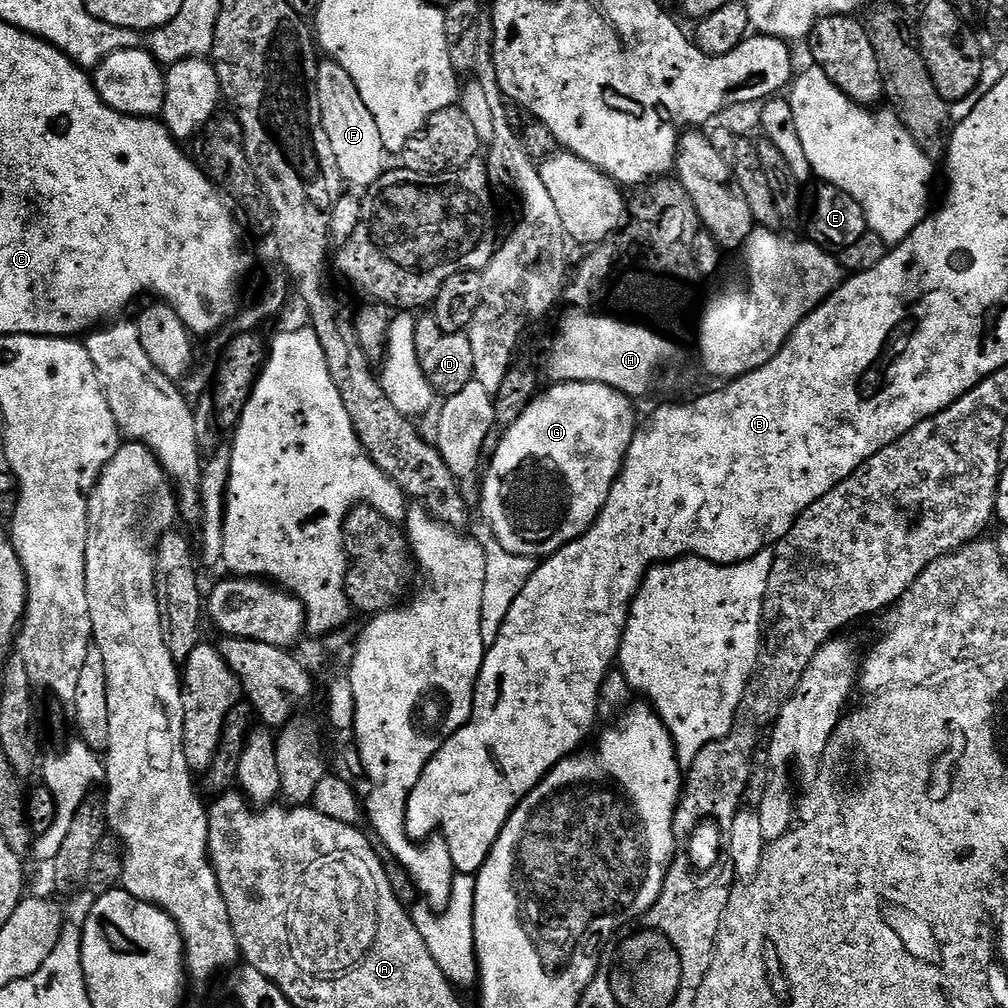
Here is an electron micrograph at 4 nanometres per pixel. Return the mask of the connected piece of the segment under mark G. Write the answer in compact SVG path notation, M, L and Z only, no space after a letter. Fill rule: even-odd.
M556 382L539 393L535 399L531 400L525 408L525 412L518 417L513 425L503 429L500 445L496 448L496 453L492 456L492 465L488 468L488 473L484 476L484 489L480 496L484 499L484 520L492 527L491 535L502 544L508 551L516 555L533 558L547 558L556 552L561 552L570 542L574 542L579 536L583 536L592 527L601 510L606 506L610 498L610 490L614 482L624 471L624 460L628 456L628 451L632 445L632 439L638 431L636 424L636 408L629 397L623 396L618 390L614 390L605 384L598 382Z

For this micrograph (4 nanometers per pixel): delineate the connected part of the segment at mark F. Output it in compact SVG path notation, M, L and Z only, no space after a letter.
M327 58L319 61L316 89L318 106L322 110L322 126L326 130L326 138L330 138L341 177L347 183L349 180L350 183L357 184L360 190L367 190L386 172L384 143L382 134L378 134L378 122L374 122L374 114L366 110L366 102L362 102L358 86L354 86L354 78L350 78L350 74L346 74L346 70L338 66L338 62Z

